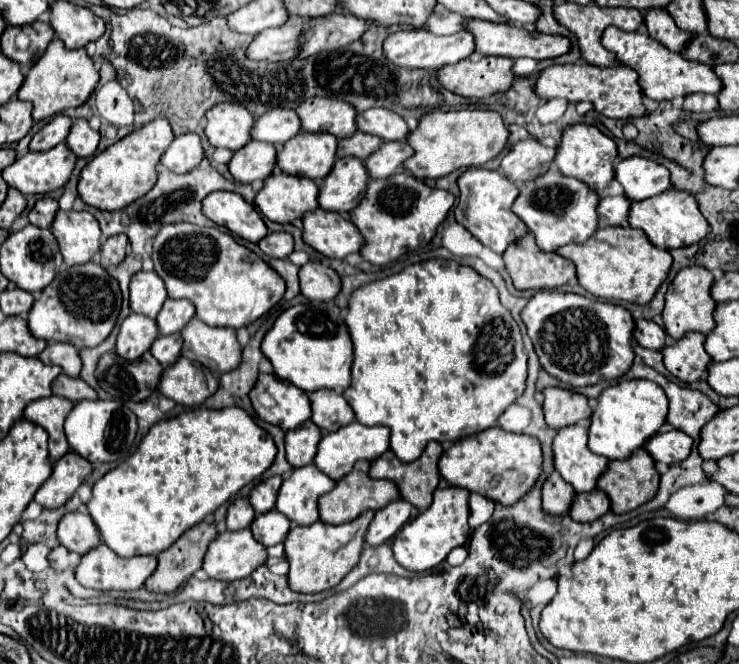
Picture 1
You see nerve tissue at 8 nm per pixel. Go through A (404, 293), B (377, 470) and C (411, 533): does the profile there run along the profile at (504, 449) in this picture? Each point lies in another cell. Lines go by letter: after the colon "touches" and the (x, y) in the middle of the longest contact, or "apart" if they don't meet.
A: touches (475, 434)
B: touches (438, 463)
C: touches (461, 487)

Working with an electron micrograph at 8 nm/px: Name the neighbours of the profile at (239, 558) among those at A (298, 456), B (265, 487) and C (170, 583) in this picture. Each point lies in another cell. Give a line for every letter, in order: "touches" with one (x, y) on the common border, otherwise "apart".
A: apart
B: apart
C: touches (207, 548)

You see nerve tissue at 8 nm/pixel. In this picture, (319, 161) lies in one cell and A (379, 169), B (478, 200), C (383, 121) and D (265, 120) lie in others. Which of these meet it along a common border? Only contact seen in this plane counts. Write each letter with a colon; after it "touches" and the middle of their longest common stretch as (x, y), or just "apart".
A: apart
B: apart
C: apart
D: touches (291, 138)

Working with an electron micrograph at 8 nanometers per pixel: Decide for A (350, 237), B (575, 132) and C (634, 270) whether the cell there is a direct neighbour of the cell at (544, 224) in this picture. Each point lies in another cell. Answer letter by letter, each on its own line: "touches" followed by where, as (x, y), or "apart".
A: apart
B: touches (579, 181)
C: touches (577, 243)

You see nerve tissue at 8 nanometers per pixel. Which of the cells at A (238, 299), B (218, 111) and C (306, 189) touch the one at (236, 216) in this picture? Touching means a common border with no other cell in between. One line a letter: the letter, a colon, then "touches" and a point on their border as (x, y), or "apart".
A: touches (226, 230)
B: apart
C: touches (257, 209)

